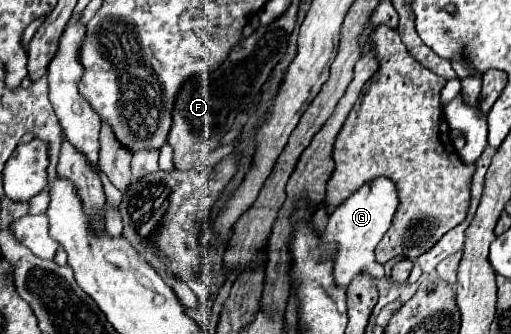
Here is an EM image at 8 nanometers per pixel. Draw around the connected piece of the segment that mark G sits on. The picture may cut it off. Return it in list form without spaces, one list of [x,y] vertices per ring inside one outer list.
[[[377,177],[369,183],[363,183],[339,207],[333,209],[333,213],[329,215],[329,223],[323,231],[323,239],[331,239],[339,243],[339,255],[333,271],[335,281],[339,285],[347,287],[361,273],[369,273],[373,277],[381,277],[385,273],[383,265],[375,261],[373,249],[391,227],[397,207],[399,207],[399,191],[395,183],[389,177]]]

